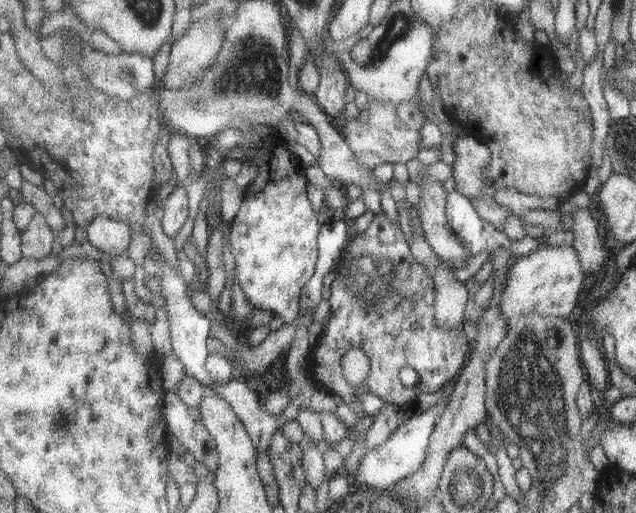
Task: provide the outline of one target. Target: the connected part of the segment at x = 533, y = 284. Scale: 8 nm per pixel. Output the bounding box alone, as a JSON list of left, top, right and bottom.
[501,245,587,322]

